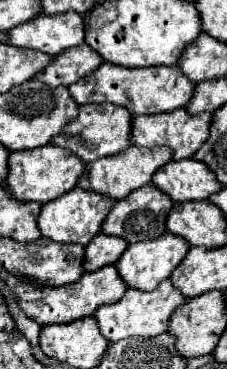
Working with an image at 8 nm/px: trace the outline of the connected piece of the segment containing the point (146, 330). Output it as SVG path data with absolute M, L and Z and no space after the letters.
M166 279L150 293L144 293L138 289L128 289L120 301L98 307L94 317L98 321L100 333L108 341L120 341L126 337L154 337L154 335L160 335L168 329L168 321L170 321L172 311L178 305L182 305L184 301L186 301L186 297L182 297L182 293L178 289L174 289L172 283Z

